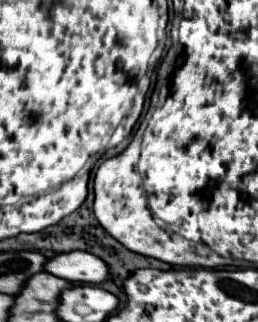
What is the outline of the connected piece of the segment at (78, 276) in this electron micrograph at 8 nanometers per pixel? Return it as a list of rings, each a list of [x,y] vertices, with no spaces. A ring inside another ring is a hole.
[[[88,251],[56,255],[54,259],[48,259],[46,271],[74,283],[92,283],[92,285],[108,281],[110,275],[110,267],[100,257],[94,257]]]

